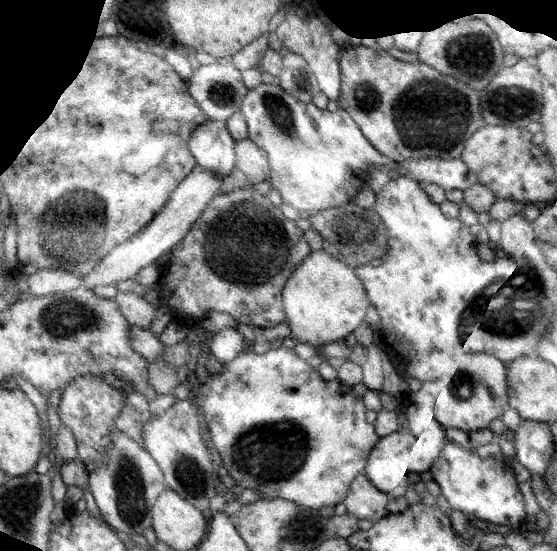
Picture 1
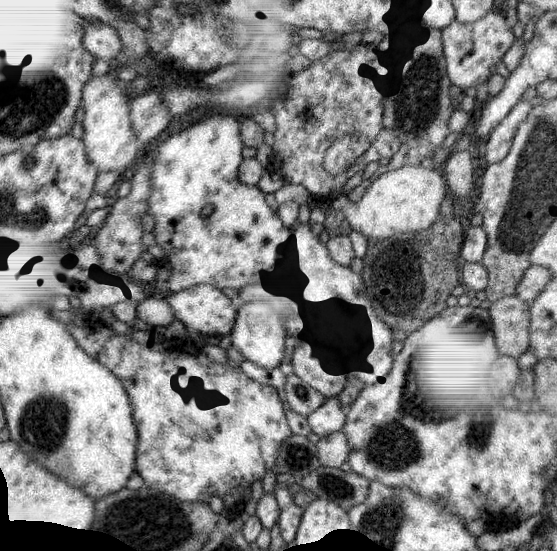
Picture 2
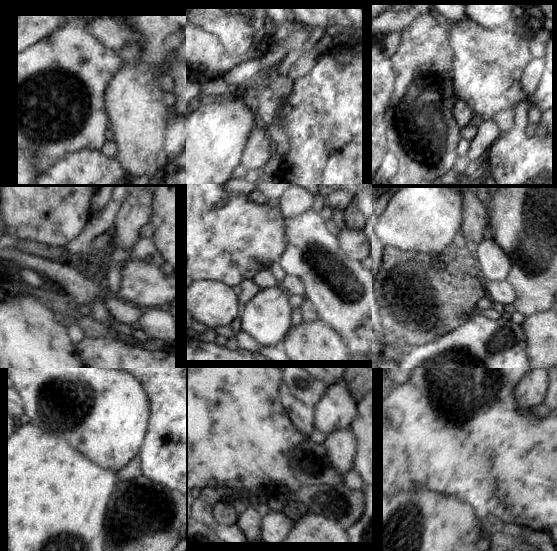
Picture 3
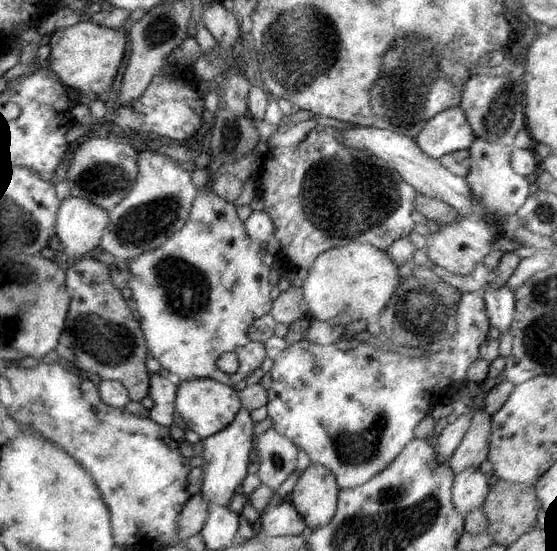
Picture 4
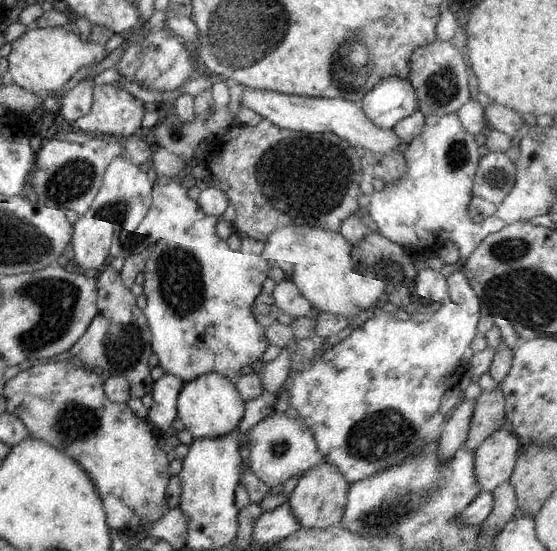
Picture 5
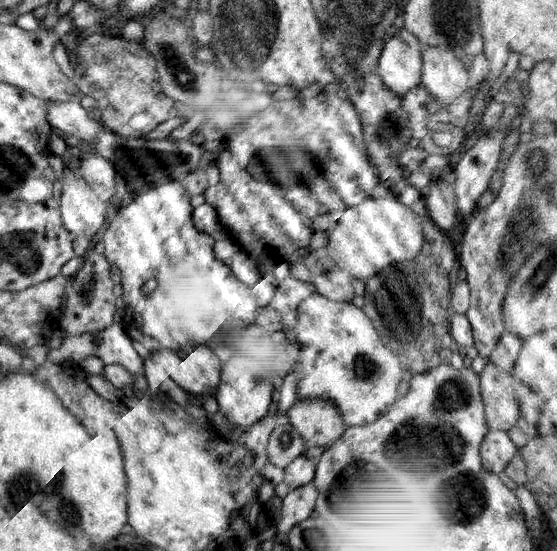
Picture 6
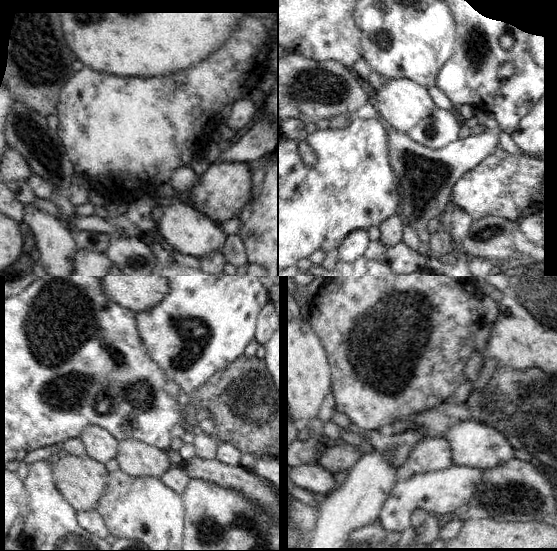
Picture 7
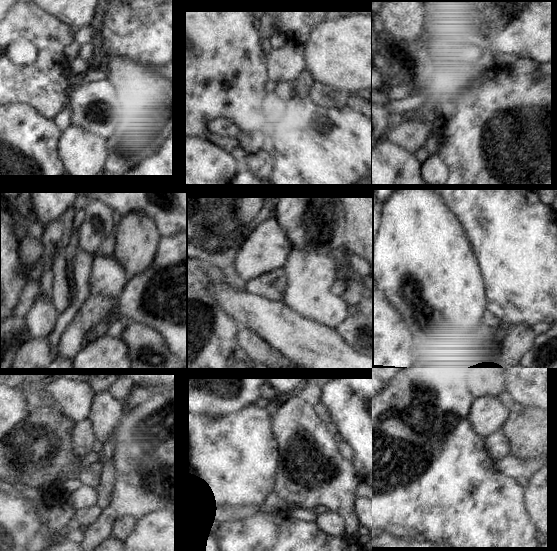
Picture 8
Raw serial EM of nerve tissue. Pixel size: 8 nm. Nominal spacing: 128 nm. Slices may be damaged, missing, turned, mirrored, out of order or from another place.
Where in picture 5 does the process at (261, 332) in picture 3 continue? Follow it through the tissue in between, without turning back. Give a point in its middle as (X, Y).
(209, 475)

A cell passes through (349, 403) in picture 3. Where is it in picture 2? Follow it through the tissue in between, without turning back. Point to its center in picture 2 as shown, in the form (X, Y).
(330, 417)

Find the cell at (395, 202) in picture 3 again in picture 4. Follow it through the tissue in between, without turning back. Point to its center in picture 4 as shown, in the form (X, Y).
(348, 283)

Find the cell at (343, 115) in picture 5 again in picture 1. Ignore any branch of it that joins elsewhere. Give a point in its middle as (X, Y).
(182, 211)

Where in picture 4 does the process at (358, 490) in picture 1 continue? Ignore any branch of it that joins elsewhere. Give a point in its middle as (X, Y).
(162, 390)

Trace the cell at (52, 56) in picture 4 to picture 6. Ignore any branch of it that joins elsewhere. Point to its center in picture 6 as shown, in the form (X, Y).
(8, 54)

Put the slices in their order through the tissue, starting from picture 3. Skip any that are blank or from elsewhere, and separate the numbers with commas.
3, 2, 6, 7, 8, 4, 5, 1

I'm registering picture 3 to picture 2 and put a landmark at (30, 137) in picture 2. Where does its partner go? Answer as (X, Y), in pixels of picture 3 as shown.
(51, 145)

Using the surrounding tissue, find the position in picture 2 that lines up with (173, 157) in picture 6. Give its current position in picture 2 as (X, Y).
(217, 102)

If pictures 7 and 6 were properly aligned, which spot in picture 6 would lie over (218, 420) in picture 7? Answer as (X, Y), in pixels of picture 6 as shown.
(434, 327)

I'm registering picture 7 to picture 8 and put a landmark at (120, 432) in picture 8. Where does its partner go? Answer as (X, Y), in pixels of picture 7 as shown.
(260, 490)

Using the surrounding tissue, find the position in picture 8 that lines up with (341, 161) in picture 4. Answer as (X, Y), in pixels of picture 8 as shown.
(532, 113)

